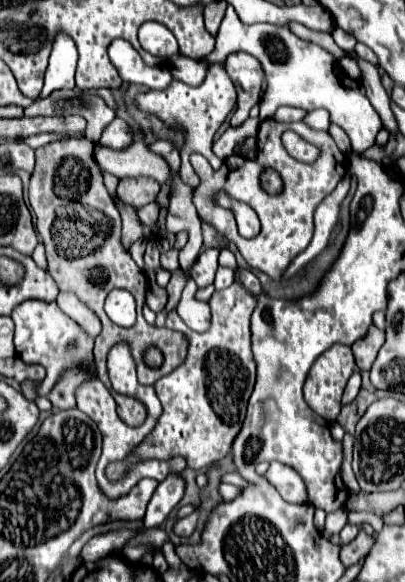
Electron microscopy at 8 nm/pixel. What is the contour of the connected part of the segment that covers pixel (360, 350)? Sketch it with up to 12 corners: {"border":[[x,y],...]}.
{"border":[[371,327],[351,346],[357,367],[369,369],[383,347],[383,331]]}

